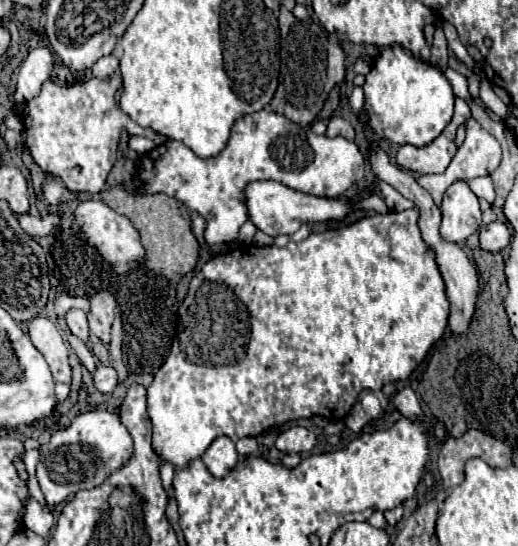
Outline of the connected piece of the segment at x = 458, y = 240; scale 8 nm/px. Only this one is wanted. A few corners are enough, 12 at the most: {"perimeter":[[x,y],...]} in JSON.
{"perimeter":[[465,181],[443,195],[441,237],[463,245],[481,225]]}

